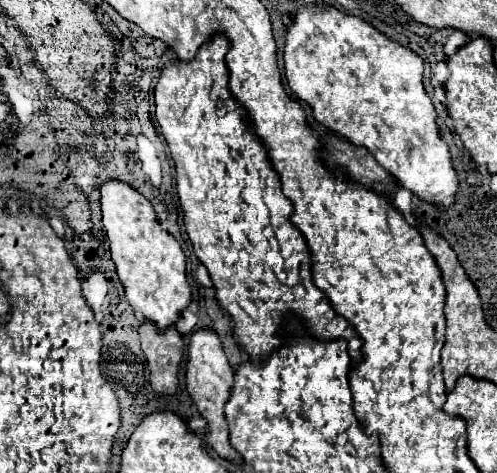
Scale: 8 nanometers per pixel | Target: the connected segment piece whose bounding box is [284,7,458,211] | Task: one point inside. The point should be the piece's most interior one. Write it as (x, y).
(361, 85)

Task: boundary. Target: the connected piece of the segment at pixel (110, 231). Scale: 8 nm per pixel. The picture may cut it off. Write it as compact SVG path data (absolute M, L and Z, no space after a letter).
M106 181L100 189L102 193L102 223L106 229L106 235L110 239L110 253L112 261L116 263L118 277L124 285L126 299L134 311L140 311L144 319L152 321L158 331L166 331L168 327L176 325L182 311L192 301L192 289L186 279L186 257L180 247L180 243L160 227L156 213L148 199L144 199L136 189L132 189L126 183L120 181Z

